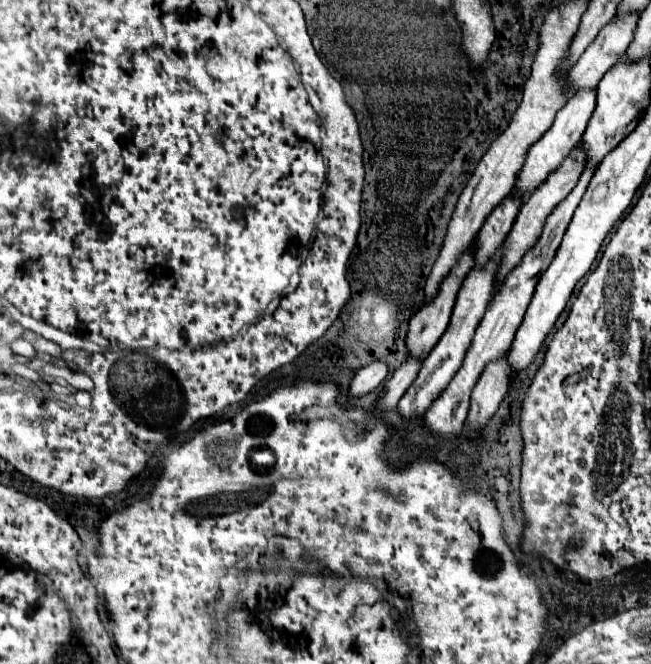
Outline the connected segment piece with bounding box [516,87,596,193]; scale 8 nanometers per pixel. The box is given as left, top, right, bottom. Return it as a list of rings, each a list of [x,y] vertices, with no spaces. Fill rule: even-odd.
[[[582,87],[574,93],[574,97],[556,113],[552,127],[528,151],[528,161],[524,163],[524,169],[516,177],[516,185],[520,185],[520,189],[528,189],[528,193],[532,193],[532,189],[536,185],[540,185],[540,181],[544,181],[544,177],[548,177],[548,173],[552,173],[552,169],[556,169],[560,165],[564,155],[568,155],[572,151],[572,147],[582,139],[582,133],[594,113],[594,107],[596,107],[596,91],[594,89]]]

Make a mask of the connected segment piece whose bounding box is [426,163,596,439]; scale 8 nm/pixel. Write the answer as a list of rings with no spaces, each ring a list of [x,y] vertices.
[[[588,163],[588,165],[584,167],[584,173],[582,173],[578,185],[576,185],[576,187],[568,193],[568,197],[562,199],[562,201],[556,205],[556,209],[548,215],[548,219],[546,219],[546,223],[544,223],[544,229],[542,229],[538,241],[534,243],[534,247],[524,253],[522,261],[520,261],[512,271],[508,271],[508,275],[504,277],[504,281],[502,281],[500,287],[498,287],[496,295],[492,297],[492,301],[490,301],[486,313],[484,313],[480,325],[476,327],[474,339],[472,339],[472,343],[470,343],[470,347],[468,347],[468,351],[466,351],[466,357],[464,357],[464,361],[462,361],[458,373],[452,377],[452,381],[446,385],[446,389],[444,389],[444,391],[434,399],[434,403],[430,405],[430,409],[428,409],[428,413],[426,413],[426,423],[428,423],[428,427],[432,427],[436,433],[440,433],[444,439],[454,439],[454,437],[458,437],[458,433],[460,433],[460,429],[462,429],[462,425],[464,425],[464,419],[466,419],[466,415],[468,415],[470,391],[472,391],[472,387],[476,385],[476,381],[480,379],[480,373],[484,371],[484,367],[488,365],[488,361],[500,359],[500,355],[506,353],[506,349],[510,347],[510,343],[512,343],[512,339],[514,339],[514,333],[516,333],[516,329],[520,327],[520,323],[522,323],[522,319],[524,319],[524,313],[526,313],[526,309],[528,309],[528,305],[530,305],[530,301],[532,301],[534,289],[536,289],[540,277],[544,275],[544,271],[550,267],[550,263],[552,263],[552,259],[554,259],[554,255],[556,255],[556,251],[558,251],[558,247],[560,247],[560,241],[562,241],[562,237],[564,237],[564,231],[566,231],[566,227],[568,227],[568,223],[570,223],[570,219],[572,219],[572,215],[574,215],[574,209],[578,207],[578,203],[580,203],[580,199],[582,199],[582,195],[584,195],[584,191],[586,191],[586,187],[588,187],[588,183],[590,183],[594,171],[596,171],[596,165],[590,165],[590,163]]]

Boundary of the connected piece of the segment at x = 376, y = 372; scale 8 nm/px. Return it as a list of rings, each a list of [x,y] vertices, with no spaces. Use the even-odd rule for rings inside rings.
[[[374,361],[368,367],[362,367],[350,385],[350,397],[362,397],[376,389],[388,375],[388,363],[384,361]]]

